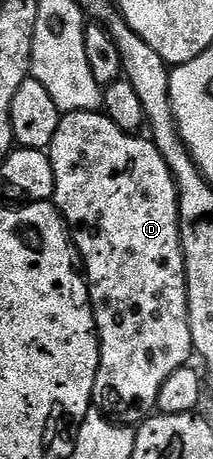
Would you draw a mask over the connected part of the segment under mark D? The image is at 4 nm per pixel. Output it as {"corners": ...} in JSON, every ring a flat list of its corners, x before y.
{"corners":[[101,110,71,111,63,114,60,125,56,129,56,137,52,137,50,142,48,154,52,161,52,173,56,173,56,189,52,202,62,215,73,246,80,256,80,263,84,268,84,278,90,288,90,304,94,310,94,320,98,326,100,365,94,382,93,406,101,411,107,419,113,419,123,425,141,424,157,408,160,387,164,385,164,381,168,381,168,377,172,377,172,373,176,373,176,369,187,366,195,354,190,318,188,317,186,266,182,256,182,242,178,228,178,190,174,184,174,178,168,165,164,165,164,157,160,157,156,145,150,142,149,138,143,137,141,134,124,133,124,129,112,125,112,121]]}

